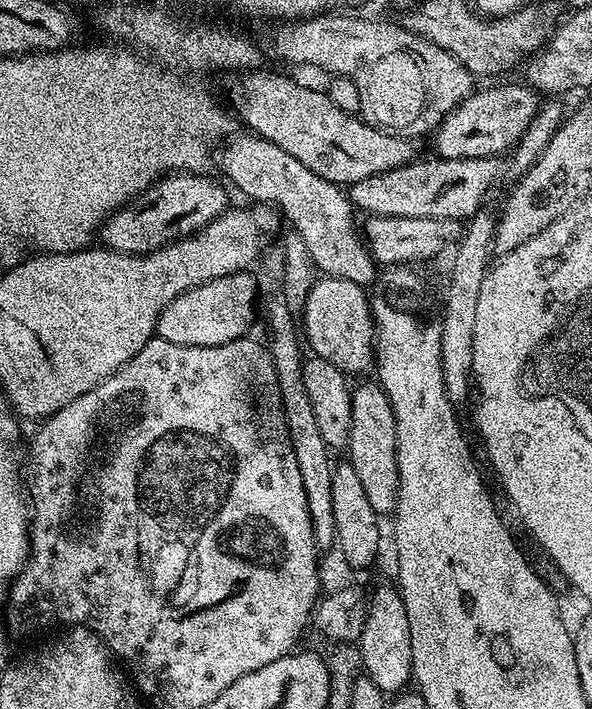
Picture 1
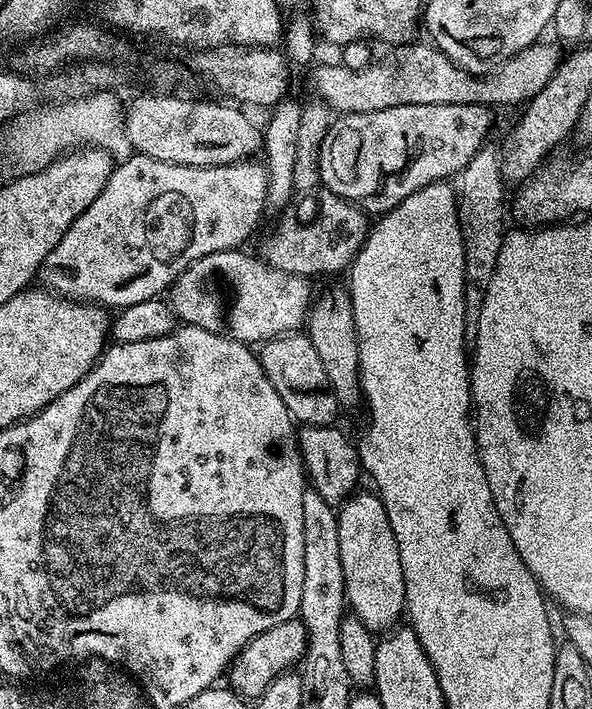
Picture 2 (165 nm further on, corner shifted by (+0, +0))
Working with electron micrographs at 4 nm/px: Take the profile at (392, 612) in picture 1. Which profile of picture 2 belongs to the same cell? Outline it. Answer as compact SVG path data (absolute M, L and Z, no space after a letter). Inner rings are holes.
M357 490L338 508L338 550L342 554L342 578L347 607L374 634L384 634L397 627L405 611L406 582L398 538L390 530L386 506L375 491Z

